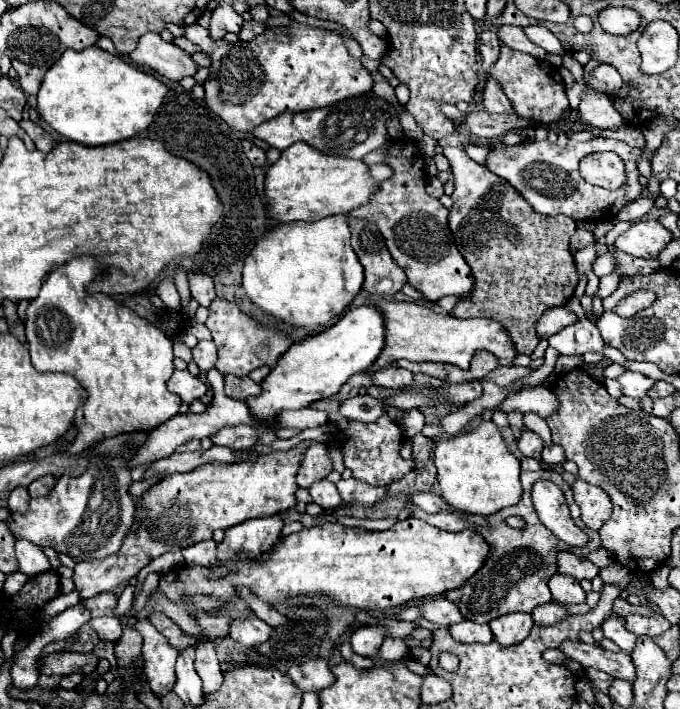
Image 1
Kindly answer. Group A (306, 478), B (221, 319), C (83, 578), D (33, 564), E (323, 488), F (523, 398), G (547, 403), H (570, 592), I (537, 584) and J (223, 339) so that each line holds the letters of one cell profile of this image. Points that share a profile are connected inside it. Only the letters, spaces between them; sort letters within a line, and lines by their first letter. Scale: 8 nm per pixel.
A
B J
C
D
E
F G
H
I

